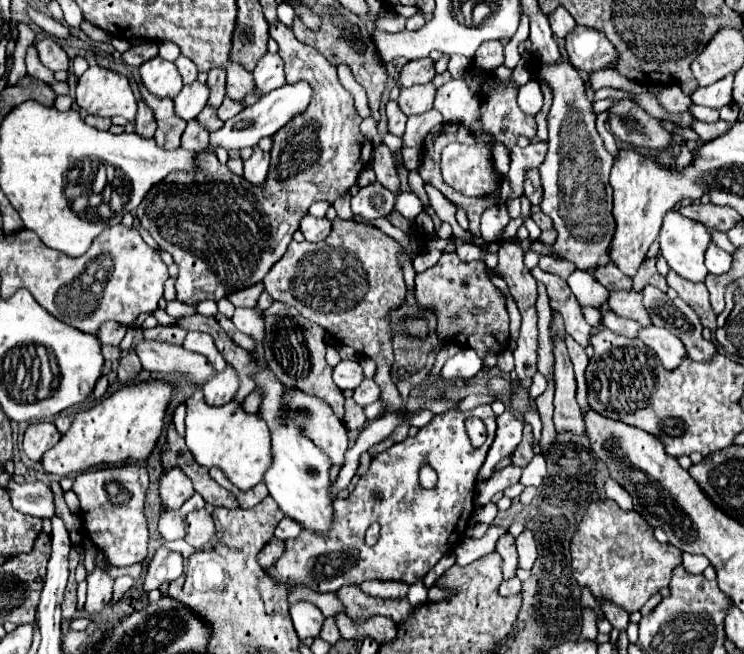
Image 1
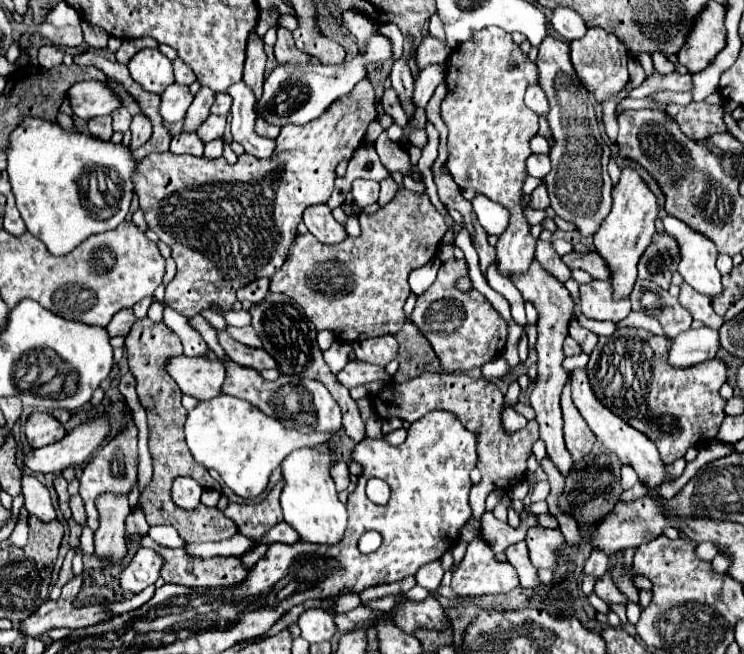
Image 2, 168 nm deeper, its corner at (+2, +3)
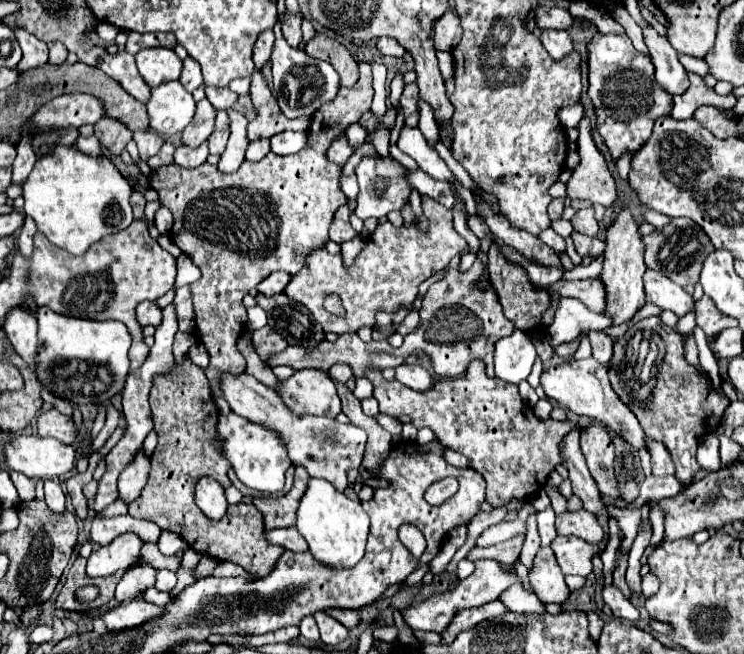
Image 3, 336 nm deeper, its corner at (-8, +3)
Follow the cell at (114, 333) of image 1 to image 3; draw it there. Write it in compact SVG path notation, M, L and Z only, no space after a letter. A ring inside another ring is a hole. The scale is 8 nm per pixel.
M142 301L136 309L138 321L142 325L154 325L158 327L162 323L162 309L156 305L156 301Z

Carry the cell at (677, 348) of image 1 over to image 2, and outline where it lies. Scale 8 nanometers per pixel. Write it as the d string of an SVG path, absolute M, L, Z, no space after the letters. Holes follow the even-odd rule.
M708 327L690 329L690 331L684 331L678 337L670 339L668 363L674 369L688 369L696 363L716 357L718 347L720 347L718 331L712 331Z

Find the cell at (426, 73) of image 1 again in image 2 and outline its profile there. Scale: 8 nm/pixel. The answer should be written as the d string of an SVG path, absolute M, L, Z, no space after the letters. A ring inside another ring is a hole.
M426 37L422 39L422 43L418 45L418 51L416 51L416 67L418 69L424 69L428 65L438 65L438 63L444 63L448 57L448 45L434 39L434 37Z

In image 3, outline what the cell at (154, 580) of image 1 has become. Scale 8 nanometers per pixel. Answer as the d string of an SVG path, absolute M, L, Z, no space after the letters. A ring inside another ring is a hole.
M138 561L116 585L114 599L118 601L118 605L124 601L132 601L138 595L142 595L148 587L154 587L154 583L156 583L156 569L146 565L144 561Z

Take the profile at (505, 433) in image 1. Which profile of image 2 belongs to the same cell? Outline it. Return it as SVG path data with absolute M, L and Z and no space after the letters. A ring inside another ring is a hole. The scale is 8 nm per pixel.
M512 407L504 409L504 413L502 413L502 429L504 429L504 433L516 433L524 425L526 425L526 419L522 415L518 415Z

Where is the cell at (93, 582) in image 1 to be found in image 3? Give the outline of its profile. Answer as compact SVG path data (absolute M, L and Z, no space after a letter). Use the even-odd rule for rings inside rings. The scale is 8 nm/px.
M140 449L138 457L134 457L134 461L122 471L118 479L120 499L124 499L126 503L132 503L144 489L148 473L150 473L150 457L144 453L144 449Z

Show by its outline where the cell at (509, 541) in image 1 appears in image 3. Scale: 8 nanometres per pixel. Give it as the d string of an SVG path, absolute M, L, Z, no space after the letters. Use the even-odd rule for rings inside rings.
M542 547L534 559L534 569L528 575L534 593L542 603L566 603L570 589L564 581L562 571L558 569L554 551L550 547Z

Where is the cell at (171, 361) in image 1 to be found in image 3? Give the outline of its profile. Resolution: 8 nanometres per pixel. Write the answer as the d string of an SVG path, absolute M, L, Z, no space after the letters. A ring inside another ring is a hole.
M242 373L238 377L224 375L222 391L224 391L224 399L230 403L230 409L234 413L246 417L248 421L262 423L262 425L266 425L266 429L274 429L280 433L282 441L286 441L286 449L288 449L290 461L294 465L306 467L310 477L326 479L340 493L344 493L344 489L348 487L346 471L362 465L362 453L366 447L366 431L364 429L358 429L350 423L342 425L336 419L328 419L328 417L296 415L284 405L282 397L274 389L266 387L264 383L260 383L256 377L248 375L248 373Z

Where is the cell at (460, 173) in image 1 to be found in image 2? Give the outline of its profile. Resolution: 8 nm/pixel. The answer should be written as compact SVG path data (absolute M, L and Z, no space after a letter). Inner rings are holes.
M504 29L474 33L474 37L456 47L446 61L448 95L440 107L442 119L450 129L446 167L460 189L470 187L512 213L496 245L498 273L506 279L516 273L526 273L536 253L536 239L530 237L530 225L522 217L520 207L520 189L526 177L524 161L532 153L528 141L538 131L538 115L524 105L524 91L536 81L536 65L522 55L520 47Z

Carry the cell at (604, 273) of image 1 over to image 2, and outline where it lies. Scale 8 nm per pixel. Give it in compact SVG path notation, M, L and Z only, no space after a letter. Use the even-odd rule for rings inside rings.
M568 253L562 257L562 261L570 267L570 269L582 269L586 273L592 275L592 279L610 279L610 269L604 263L604 259L598 253Z

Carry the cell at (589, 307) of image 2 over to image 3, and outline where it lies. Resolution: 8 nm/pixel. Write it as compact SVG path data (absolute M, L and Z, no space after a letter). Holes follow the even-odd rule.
M560 279L554 285L548 285L548 293L558 293L562 297L576 297L584 305L588 305L596 313L604 313L606 293L602 281L596 279L582 279L582 281L566 281Z

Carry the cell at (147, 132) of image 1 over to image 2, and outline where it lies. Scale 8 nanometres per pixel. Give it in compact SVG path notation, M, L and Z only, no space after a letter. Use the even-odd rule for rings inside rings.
M138 113L138 115L134 115L130 131L132 131L132 143L130 143L130 147L138 149L140 145L144 145L150 139L150 135L152 135L152 123L148 121L148 117L144 117L142 113Z

